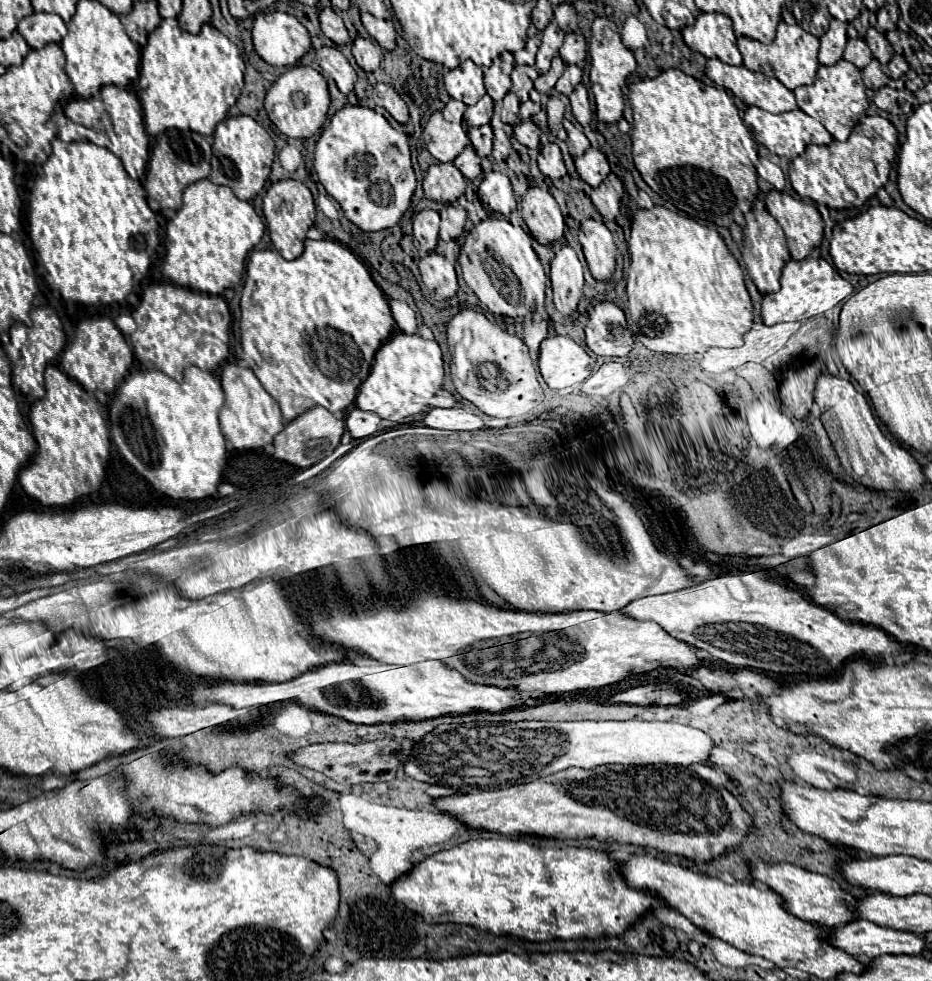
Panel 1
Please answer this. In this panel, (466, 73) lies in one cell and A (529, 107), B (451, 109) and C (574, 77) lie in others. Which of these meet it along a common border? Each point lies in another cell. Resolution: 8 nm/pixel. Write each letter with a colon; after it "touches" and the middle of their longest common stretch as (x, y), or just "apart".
A: apart
B: touches (460, 100)
C: apart

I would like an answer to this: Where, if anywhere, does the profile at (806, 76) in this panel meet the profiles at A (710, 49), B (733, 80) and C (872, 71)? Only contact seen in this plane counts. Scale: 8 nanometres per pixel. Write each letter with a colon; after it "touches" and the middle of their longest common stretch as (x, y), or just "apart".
A: touches (739, 51)
B: touches (769, 76)
C: apart

